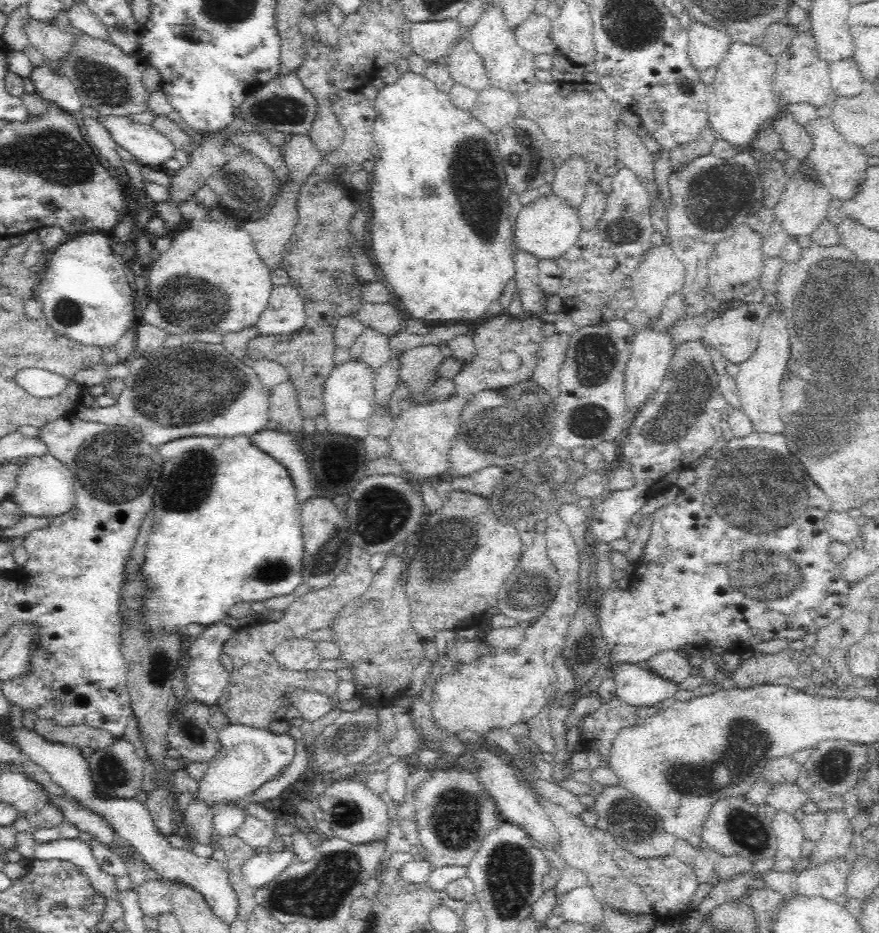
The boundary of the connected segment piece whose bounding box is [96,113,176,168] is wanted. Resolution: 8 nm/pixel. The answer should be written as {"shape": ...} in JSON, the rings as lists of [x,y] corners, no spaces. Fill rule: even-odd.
{"shape":[[[102,113],[96,116],[96,120],[110,133],[112,140],[120,148],[126,149],[130,156],[134,156],[141,166],[161,168],[164,162],[175,156],[176,148],[162,133],[152,128],[152,125],[136,123],[128,116],[106,115]]]}

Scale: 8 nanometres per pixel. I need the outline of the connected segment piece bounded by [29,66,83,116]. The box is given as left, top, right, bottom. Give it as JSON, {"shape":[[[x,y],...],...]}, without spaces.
{"shape":[[[34,68],[30,74],[35,94],[56,108],[72,115],[80,115],[83,104],[74,86],[66,77],[49,68]]]}

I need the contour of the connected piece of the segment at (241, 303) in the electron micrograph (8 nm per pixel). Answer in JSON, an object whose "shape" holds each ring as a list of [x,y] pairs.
{"shape":[[[182,200],[177,204],[178,211],[182,214],[183,222],[188,224],[188,229],[180,232],[178,236],[171,239],[171,245],[168,250],[163,252],[158,256],[158,260],[153,264],[151,269],[146,274],[147,280],[147,292],[146,295],[150,297],[150,302],[148,302],[148,306],[142,314],[143,323],[151,324],[158,328],[158,330],[162,329],[162,332],[165,332],[167,335],[172,334],[182,334],[183,333],[190,333],[196,334],[199,332],[214,331],[224,334],[231,334],[235,333],[236,331],[245,329],[246,327],[256,325],[260,315],[262,314],[263,310],[266,309],[268,306],[270,292],[272,292],[272,282],[271,276],[269,272],[266,270],[266,266],[264,263],[259,259],[258,254],[254,252],[254,247],[251,243],[251,238],[246,235],[246,233],[242,232],[241,224],[237,224],[236,220],[233,217],[228,216],[227,214],[223,213],[223,210],[220,214],[215,215],[212,210],[204,207],[196,200]]]}

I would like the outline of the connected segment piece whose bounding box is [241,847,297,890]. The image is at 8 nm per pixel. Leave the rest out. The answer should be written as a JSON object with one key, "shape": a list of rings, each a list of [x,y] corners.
{"shape":[[[284,847],[282,852],[264,849],[256,852],[242,866],[243,879],[253,890],[266,886],[274,880],[288,865],[297,861],[295,850]]]}

